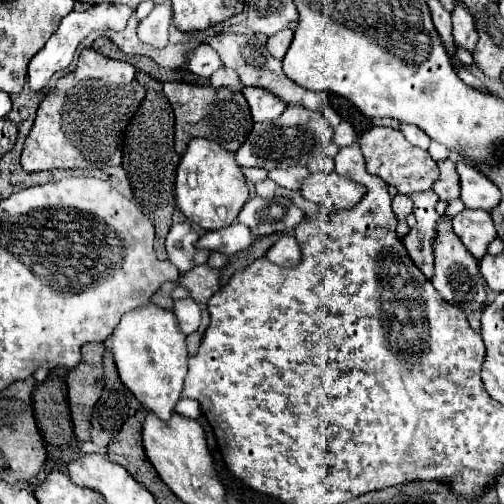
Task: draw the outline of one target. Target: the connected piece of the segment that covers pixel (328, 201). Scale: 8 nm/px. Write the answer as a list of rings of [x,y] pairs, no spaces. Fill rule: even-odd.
[[[312,172],[302,180],[300,194],[314,204],[324,204],[326,212],[334,212],[336,208],[352,208],[358,204],[366,188],[336,172]]]

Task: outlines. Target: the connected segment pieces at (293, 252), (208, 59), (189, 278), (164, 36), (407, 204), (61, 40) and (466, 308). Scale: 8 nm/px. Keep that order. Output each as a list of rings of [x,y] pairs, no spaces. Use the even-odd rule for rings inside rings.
[[[284,234],[268,252],[266,258],[278,266],[298,266],[300,264],[300,246],[292,234]]]
[[[206,44],[196,46],[196,50],[192,50],[186,56],[186,68],[196,74],[196,76],[204,76],[208,78],[212,72],[216,72],[222,66],[222,60],[218,58],[218,54],[212,48],[206,48]]]
[[[194,266],[192,270],[178,276],[176,284],[190,292],[190,298],[196,302],[208,302],[218,290],[218,276],[220,272],[210,266]]]
[[[164,2],[154,6],[154,10],[140,20],[138,24],[138,38],[154,48],[164,48],[168,44],[168,28],[172,22],[172,6]]]
[[[396,194],[394,200],[392,200],[392,208],[394,208],[394,214],[398,216],[398,220],[404,220],[408,214],[412,214],[410,196],[406,196],[406,194]]]
[[[96,4],[84,12],[76,12],[76,10],[70,12],[62,20],[58,30],[50,36],[46,46],[30,60],[30,66],[28,66],[28,88],[30,88],[30,92],[40,92],[56,72],[66,70],[72,64],[72,58],[74,58],[78,44],[90,32],[94,32],[94,30],[124,30],[130,14],[132,14],[132,8],[128,8],[124,4]]]
[[[450,216],[440,218],[438,240],[434,242],[434,254],[436,254],[436,272],[434,272],[432,284],[440,292],[440,296],[448,304],[458,306],[466,316],[474,312],[482,312],[486,306],[486,286],[478,270],[478,260],[466,250],[466,246],[460,244],[458,236],[454,236],[450,228]]]

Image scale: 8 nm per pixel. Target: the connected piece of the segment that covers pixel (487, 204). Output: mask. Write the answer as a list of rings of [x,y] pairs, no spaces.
[[[462,162],[456,164],[460,176],[460,200],[466,208],[482,208],[492,210],[500,202],[500,190],[476,168],[466,166]]]

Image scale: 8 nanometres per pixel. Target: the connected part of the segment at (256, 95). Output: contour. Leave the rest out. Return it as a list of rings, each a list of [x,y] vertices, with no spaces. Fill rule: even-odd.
[[[244,88],[242,94],[246,96],[246,100],[250,104],[250,112],[252,112],[254,122],[274,120],[286,108],[286,104],[282,104],[282,100],[276,98],[266,88]]]

